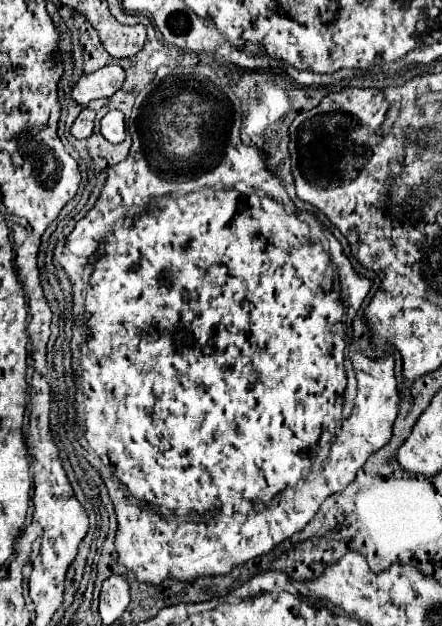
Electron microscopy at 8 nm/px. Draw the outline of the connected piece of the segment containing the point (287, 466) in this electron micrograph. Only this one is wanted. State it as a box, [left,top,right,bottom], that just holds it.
[53,65,399,585]

